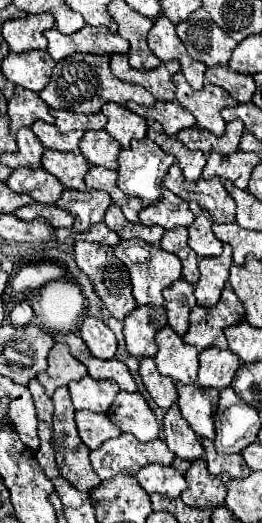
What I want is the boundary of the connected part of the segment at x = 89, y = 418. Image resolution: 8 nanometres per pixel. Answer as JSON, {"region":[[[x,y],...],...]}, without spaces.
{"region":[[[79,410],[75,412],[75,422],[77,422],[77,432],[81,440],[89,450],[95,450],[105,440],[121,434],[119,428],[115,428],[105,414],[93,414],[89,410]]]}

